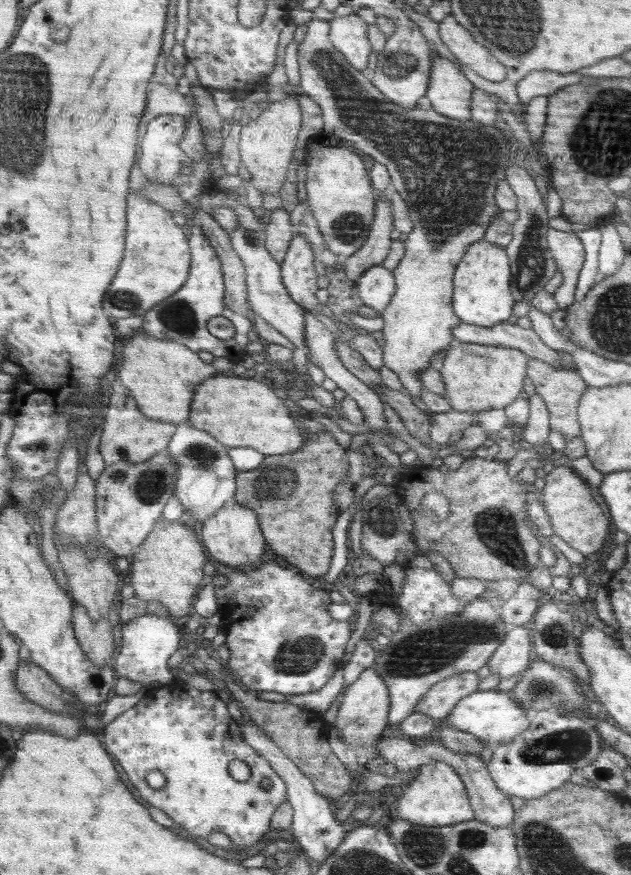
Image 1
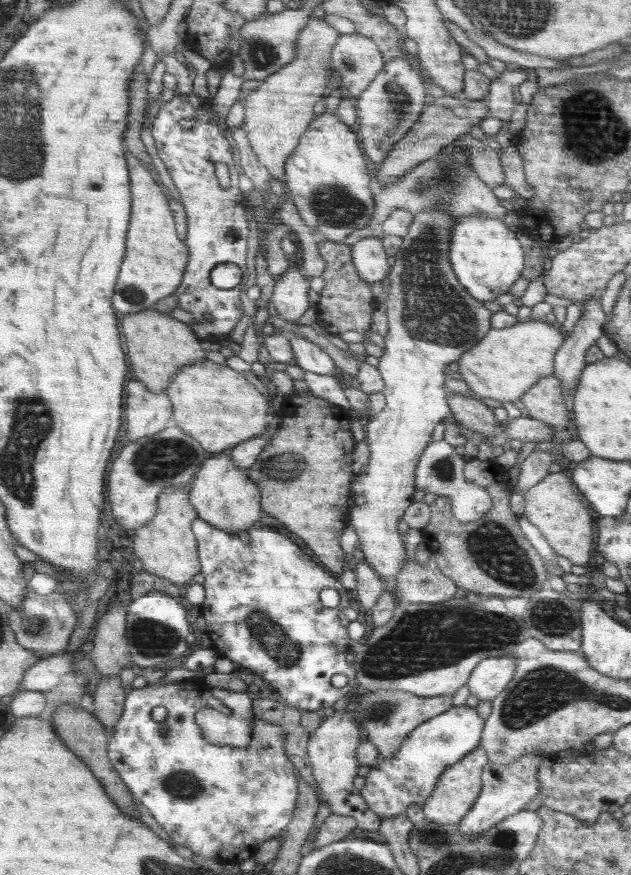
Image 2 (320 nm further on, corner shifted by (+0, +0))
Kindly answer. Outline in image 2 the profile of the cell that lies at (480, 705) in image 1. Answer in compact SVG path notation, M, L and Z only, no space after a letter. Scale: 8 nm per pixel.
M466 704L423 722L390 759L378 761L376 772L370 769L360 790L363 801L381 819L406 815L406 810L413 804L421 807L435 792L439 778L449 765L463 760L471 750L479 748L484 725L485 720L478 715L476 708L469 708Z

